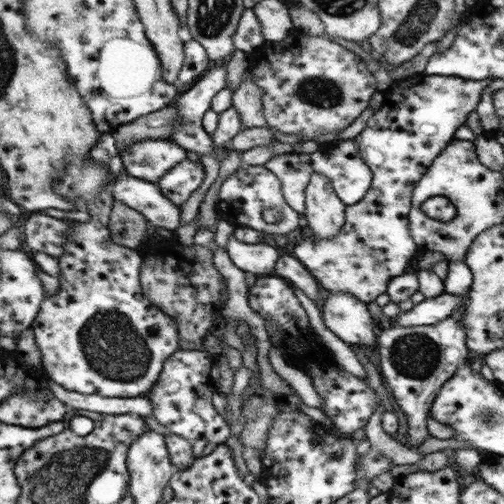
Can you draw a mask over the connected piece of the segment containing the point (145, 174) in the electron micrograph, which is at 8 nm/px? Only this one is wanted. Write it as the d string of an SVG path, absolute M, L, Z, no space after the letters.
M170 140L133 142L120 156L125 172L152 183L158 182L176 164L187 159L187 150Z

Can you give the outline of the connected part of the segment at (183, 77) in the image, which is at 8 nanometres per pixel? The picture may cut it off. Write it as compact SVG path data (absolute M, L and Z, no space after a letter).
M191 39L184 43L185 59L178 73L178 85L186 88L194 83L211 65L205 48L197 40Z

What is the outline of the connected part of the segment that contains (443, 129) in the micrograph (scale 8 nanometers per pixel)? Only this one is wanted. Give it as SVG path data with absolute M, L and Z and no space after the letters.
M419 74L395 81L386 91L383 106L378 108L368 119L366 128L354 138L361 159L368 164L373 177L366 196L345 208L345 223L329 239L312 239L291 246L289 251L317 278L324 290L347 292L358 300L369 303L380 294L387 292L390 279L403 275L406 265L417 261L416 255L421 251L409 231L408 213L411 209L411 196L422 175L428 170L433 160L453 140L454 134L465 124L468 114L479 105L485 88L494 78L461 81L458 76Z

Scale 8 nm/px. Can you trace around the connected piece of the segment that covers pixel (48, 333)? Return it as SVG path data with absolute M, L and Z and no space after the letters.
M106 178L106 188L88 202L90 219L86 222L68 220L71 224L65 242L65 253L57 258L60 286L56 294L47 296L34 319L34 341L42 355L42 365L53 382L71 392L98 394L104 397L137 398L152 392L166 360L179 350L178 326L164 309L152 304L141 285L143 258L136 249L116 244L109 229L109 216L115 201L112 195L114 178Z

